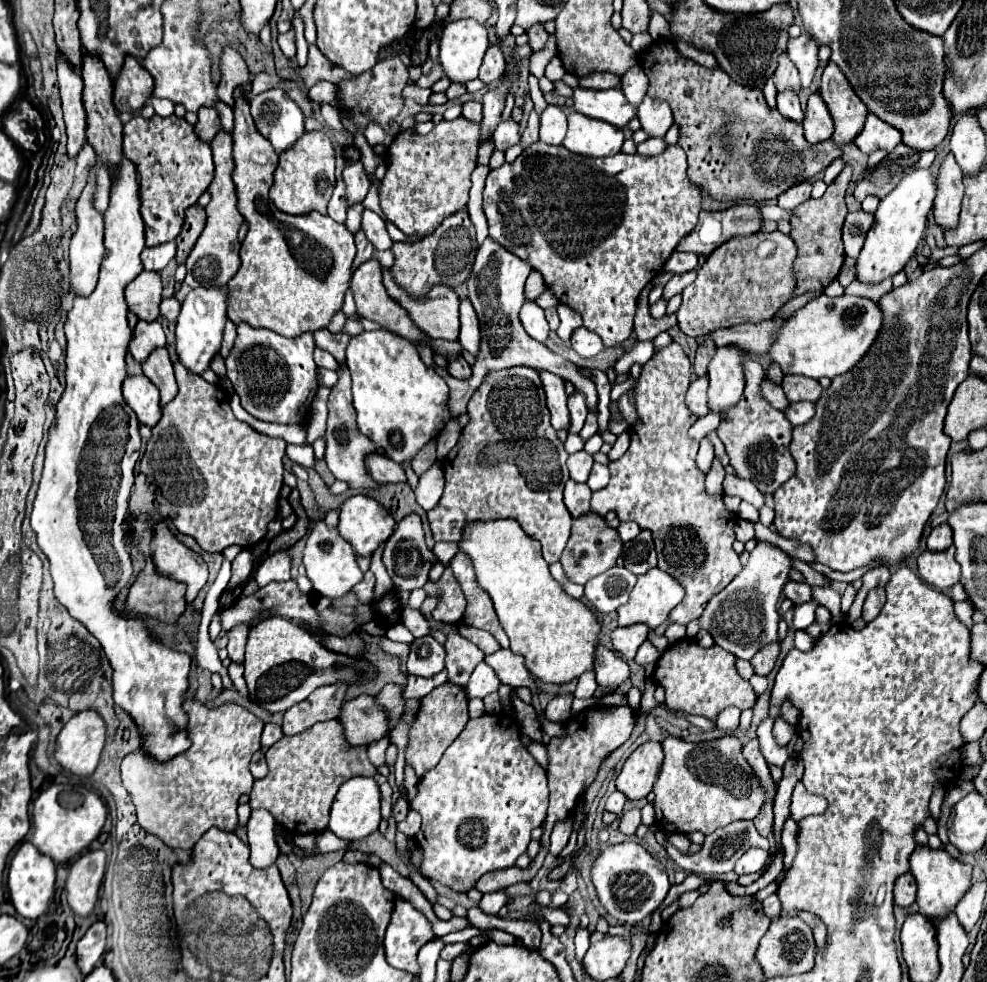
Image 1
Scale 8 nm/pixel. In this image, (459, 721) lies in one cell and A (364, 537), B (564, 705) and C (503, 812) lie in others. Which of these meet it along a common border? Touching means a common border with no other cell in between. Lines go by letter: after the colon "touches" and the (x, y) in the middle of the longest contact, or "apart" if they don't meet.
A: apart
B: apart
C: touches (445, 750)

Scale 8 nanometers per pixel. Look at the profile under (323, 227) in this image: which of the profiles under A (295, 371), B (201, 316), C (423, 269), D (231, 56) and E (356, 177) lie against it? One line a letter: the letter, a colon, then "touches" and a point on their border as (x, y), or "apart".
A: touches (274, 330)
B: touches (227, 303)
C: apart
D: touches (234, 97)
E: apart

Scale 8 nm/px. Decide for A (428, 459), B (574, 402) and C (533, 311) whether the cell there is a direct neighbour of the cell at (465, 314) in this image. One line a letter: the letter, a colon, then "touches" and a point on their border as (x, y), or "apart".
A: apart
B: apart
C: apart

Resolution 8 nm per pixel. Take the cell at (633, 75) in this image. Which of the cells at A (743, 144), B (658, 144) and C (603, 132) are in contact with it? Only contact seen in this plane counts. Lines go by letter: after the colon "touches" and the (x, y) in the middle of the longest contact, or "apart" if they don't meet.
A: touches (646, 76)
B: apart
C: apart

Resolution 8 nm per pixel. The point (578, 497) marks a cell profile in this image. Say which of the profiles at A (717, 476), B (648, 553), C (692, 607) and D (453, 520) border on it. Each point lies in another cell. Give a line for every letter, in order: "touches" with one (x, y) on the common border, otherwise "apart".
A: apart
B: apart
C: touches (589, 502)
D: touches (564, 502)

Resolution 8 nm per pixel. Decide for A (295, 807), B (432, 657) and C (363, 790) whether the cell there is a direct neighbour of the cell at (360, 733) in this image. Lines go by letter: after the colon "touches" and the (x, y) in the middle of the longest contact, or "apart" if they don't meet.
A: touches (347, 740)
B: apart
C: apart

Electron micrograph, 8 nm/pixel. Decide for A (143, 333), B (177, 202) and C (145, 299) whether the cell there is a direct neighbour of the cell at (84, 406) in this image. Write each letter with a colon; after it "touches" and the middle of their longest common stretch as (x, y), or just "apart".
A: touches (129, 342)
B: touches (138, 198)
C: touches (124, 289)

